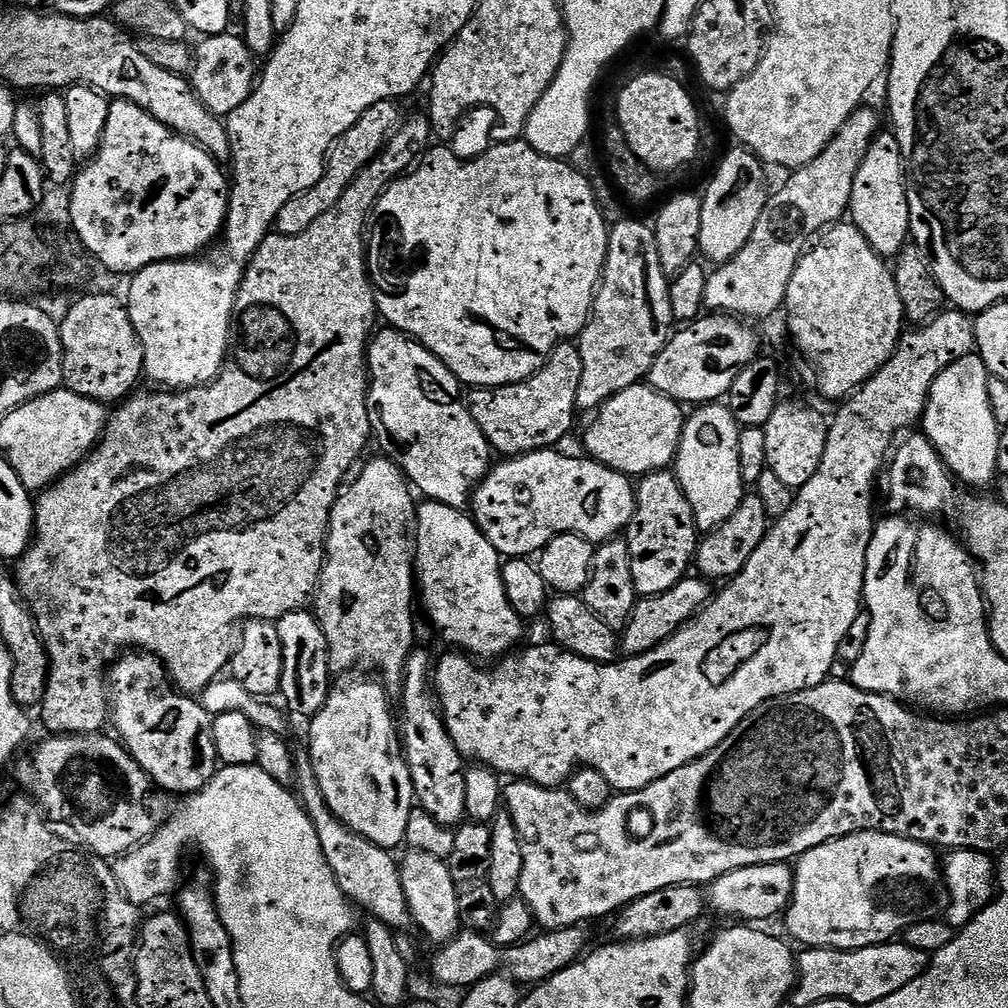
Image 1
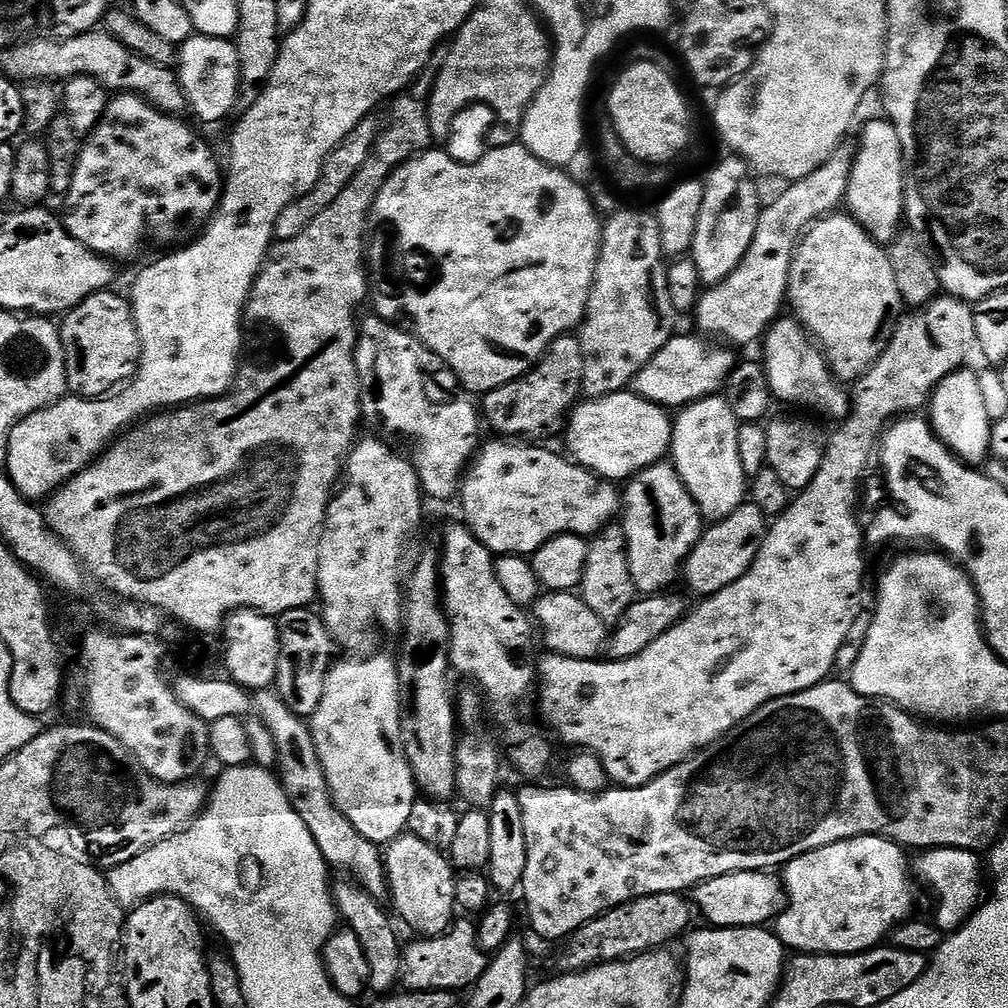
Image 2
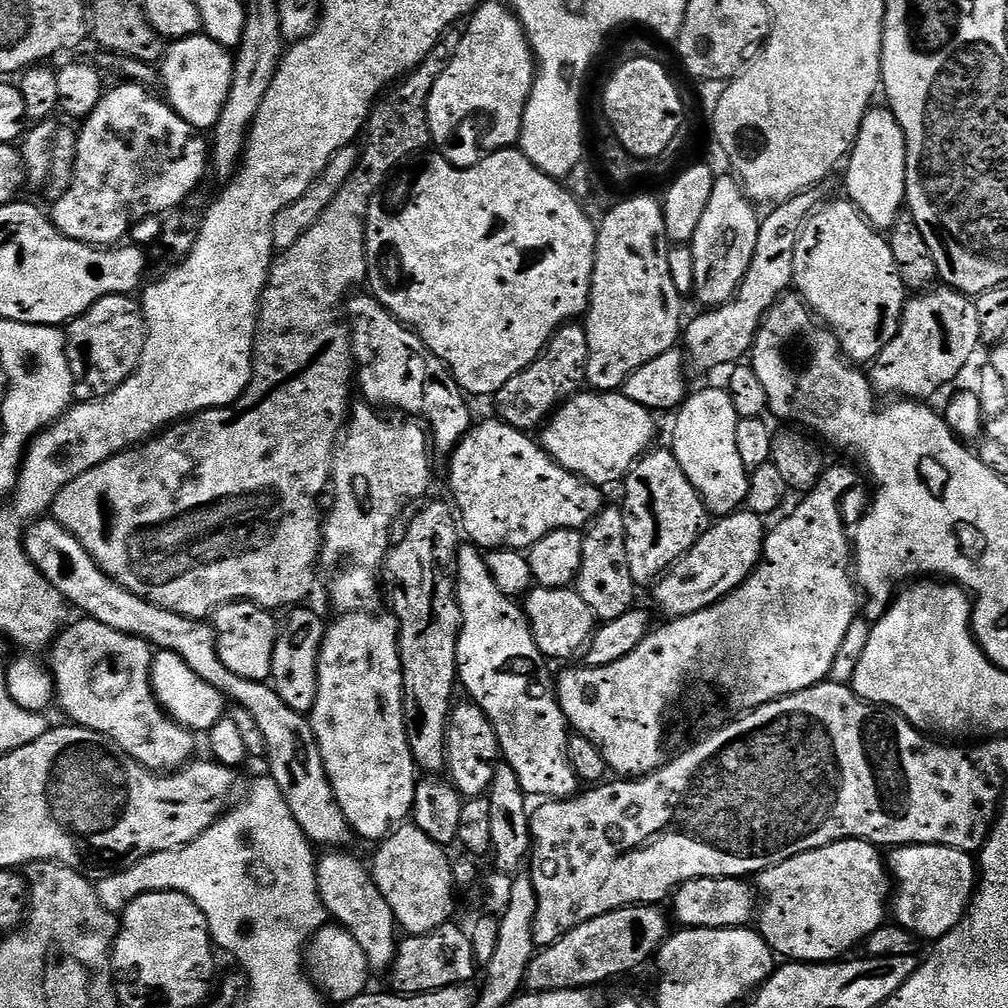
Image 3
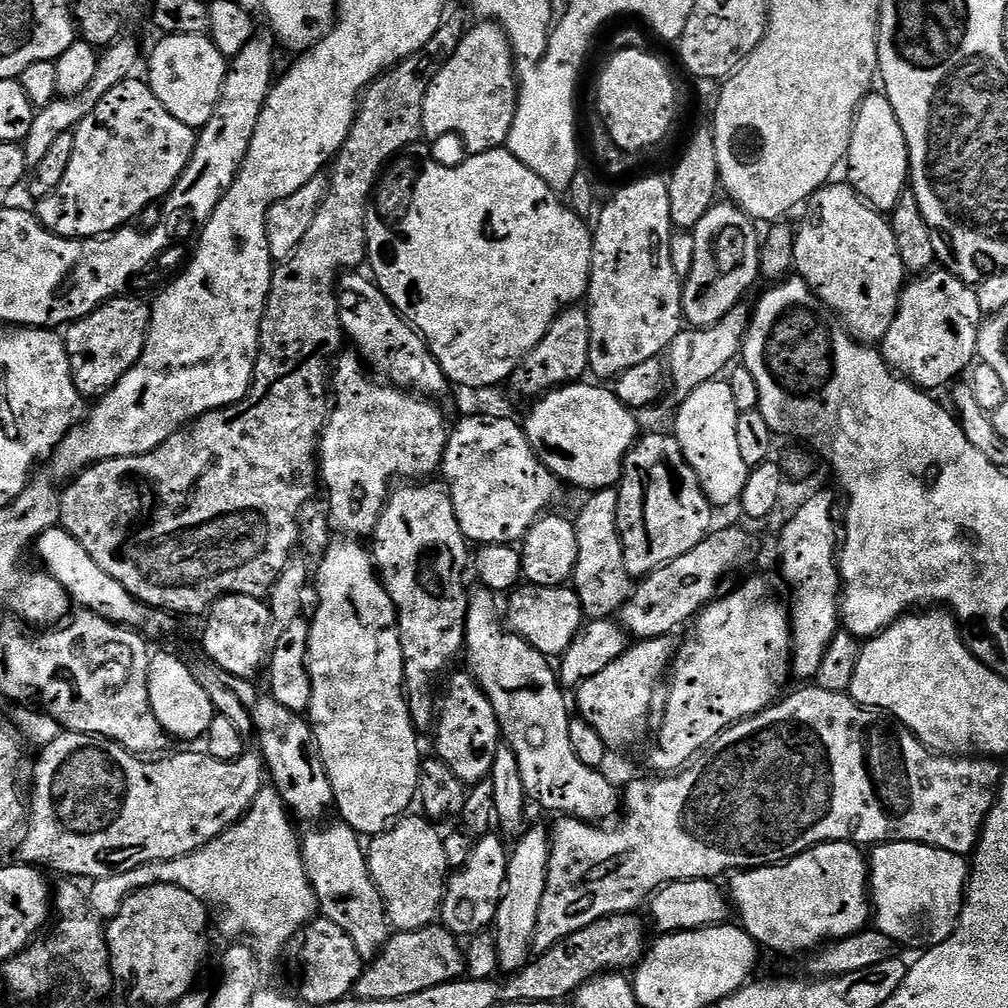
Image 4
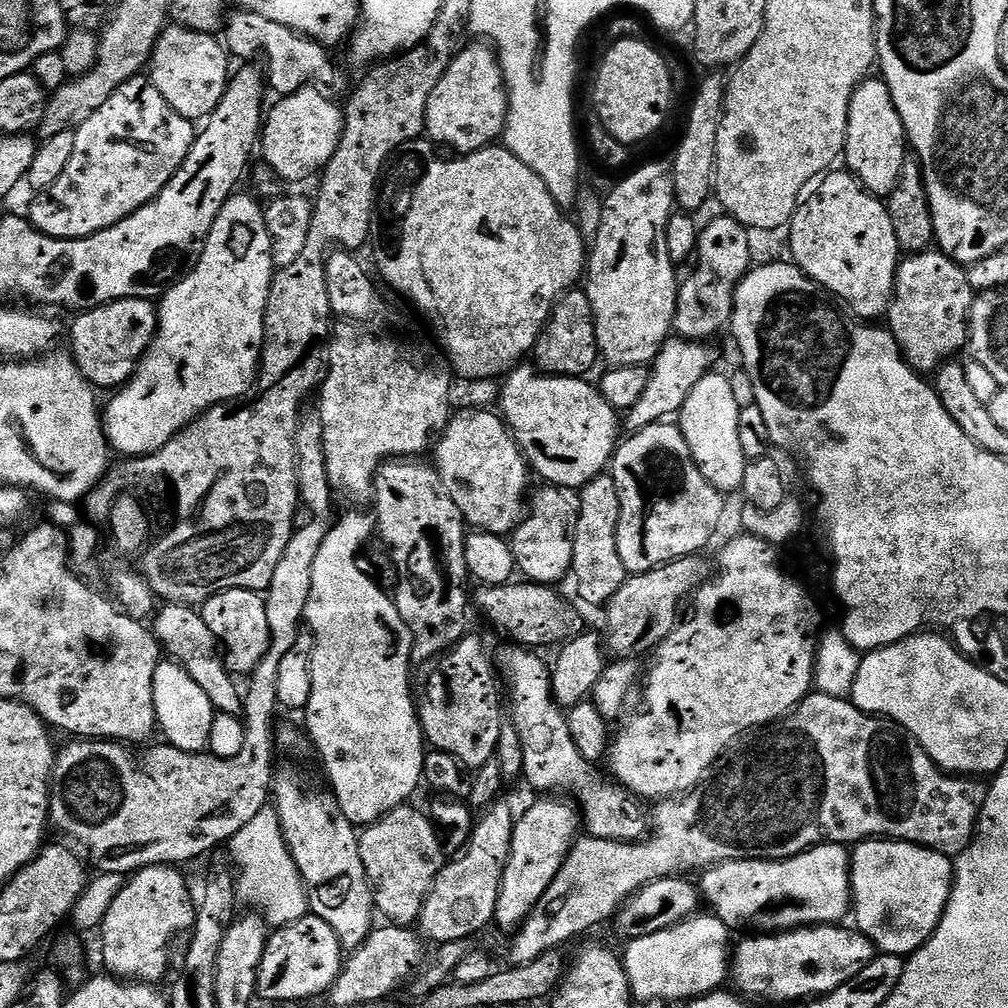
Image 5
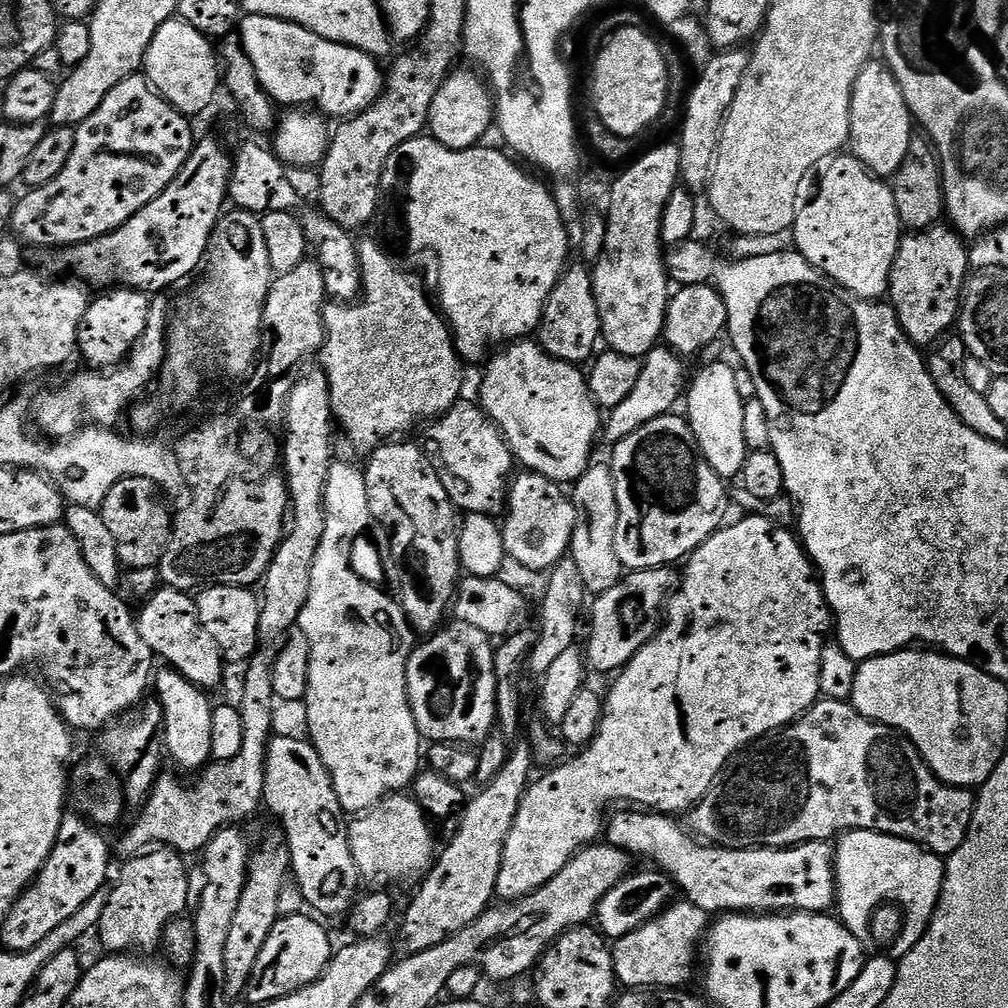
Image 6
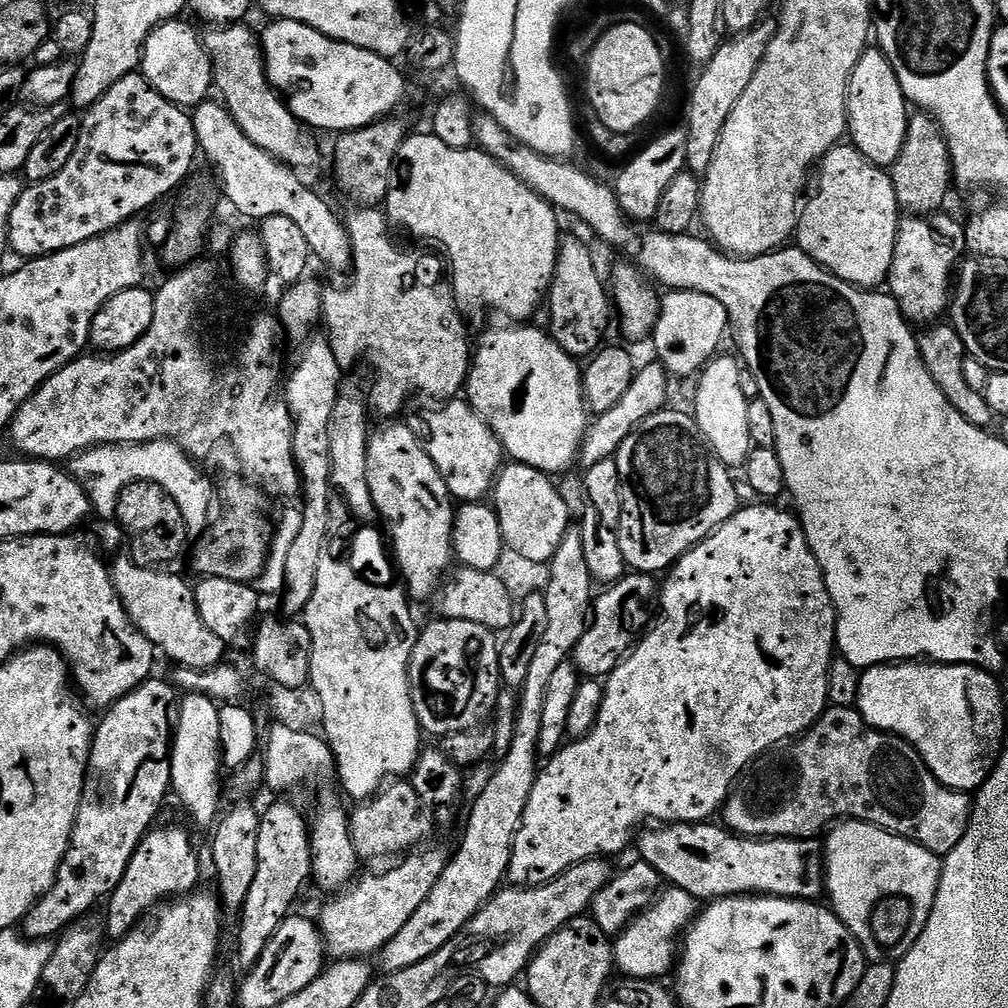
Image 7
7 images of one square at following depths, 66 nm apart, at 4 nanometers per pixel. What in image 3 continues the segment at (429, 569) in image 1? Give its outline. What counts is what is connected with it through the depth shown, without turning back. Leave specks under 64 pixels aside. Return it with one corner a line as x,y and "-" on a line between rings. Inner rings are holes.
475,546
461,547
456,554
456,597
460,602
462,610
462,628
460,629
460,641
458,642
458,662
456,663
456,674
462,688
469,692
471,701
485,712
485,716
489,722
496,728
497,742
500,743
500,754
503,763
511,765
514,774
518,774
518,782
522,782
522,790
530,798
543,798
544,800
566,800
570,796
575,796
581,791
581,777
576,771
576,766
572,762
572,754
568,750
568,738
570,735
570,725
566,714
562,710
558,699
558,684
554,679
554,672
550,667
549,661
538,650
538,646
534,642
534,634
532,633
532,625
528,623
528,617
524,615
524,609
513,597
507,596
502,590
498,590
498,586
494,582
494,578
488,569
488,561
485,553

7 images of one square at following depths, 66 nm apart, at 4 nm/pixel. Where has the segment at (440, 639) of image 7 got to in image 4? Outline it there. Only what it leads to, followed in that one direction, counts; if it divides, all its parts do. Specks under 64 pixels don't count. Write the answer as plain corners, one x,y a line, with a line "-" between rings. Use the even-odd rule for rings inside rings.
464,672
451,678
446,696
443,695
438,706
435,732
438,759
446,762
464,785
473,786
491,777
494,756
502,745
502,729
488,696
471,673

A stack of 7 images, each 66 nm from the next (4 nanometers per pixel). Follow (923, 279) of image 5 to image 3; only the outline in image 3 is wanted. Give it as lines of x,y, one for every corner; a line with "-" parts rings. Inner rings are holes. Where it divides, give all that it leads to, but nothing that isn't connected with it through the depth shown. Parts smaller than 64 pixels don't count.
940,286
913,296
905,307
898,334
876,357
877,368
870,372
870,380
877,393
893,392
896,398
924,402
971,362
976,347
982,344
982,333
976,300
971,295

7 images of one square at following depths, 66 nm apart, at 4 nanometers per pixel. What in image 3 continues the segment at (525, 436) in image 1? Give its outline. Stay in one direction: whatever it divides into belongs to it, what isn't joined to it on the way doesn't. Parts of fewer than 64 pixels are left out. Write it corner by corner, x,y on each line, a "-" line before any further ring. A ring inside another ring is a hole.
579,323
557,328
547,348
525,372
519,372
495,393
499,419
521,430
539,429
565,400
585,387
588,371
588,333

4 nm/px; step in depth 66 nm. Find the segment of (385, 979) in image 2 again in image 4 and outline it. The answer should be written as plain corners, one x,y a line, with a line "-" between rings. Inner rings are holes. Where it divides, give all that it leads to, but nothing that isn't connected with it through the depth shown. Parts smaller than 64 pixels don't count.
328,823
309,827
312,829
306,834
303,833
302,851
308,880
316,895
319,915
337,926
342,926
342,930
350,934
361,958
365,962
371,962
383,950
389,938
388,911
382,894
372,881
366,848
361,837
349,824

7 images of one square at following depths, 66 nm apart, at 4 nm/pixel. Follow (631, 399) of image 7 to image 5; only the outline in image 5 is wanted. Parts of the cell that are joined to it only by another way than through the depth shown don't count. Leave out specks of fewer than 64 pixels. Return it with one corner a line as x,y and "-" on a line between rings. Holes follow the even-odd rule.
669,337
650,366
647,386
641,398
625,415
624,424
629,431
644,429
647,425
659,423
679,413
690,390
711,371
712,356
707,348
703,343
685,341
683,337

